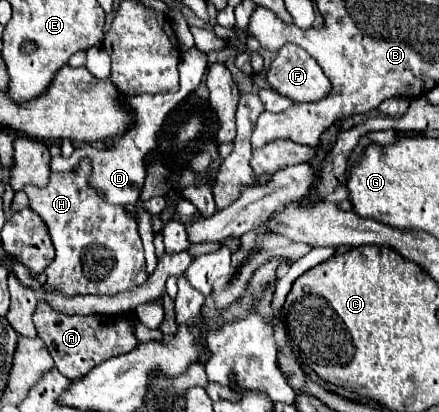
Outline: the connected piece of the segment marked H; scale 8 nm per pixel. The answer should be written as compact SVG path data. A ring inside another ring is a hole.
M84 160L80 170L72 174L52 174L46 188L24 188L30 198L30 208L40 214L52 236L56 256L46 268L46 282L56 286L62 296L112 296L132 290L148 280L138 224L122 210L122 206L100 202L100 196L88 186L88 174L90 162Z

